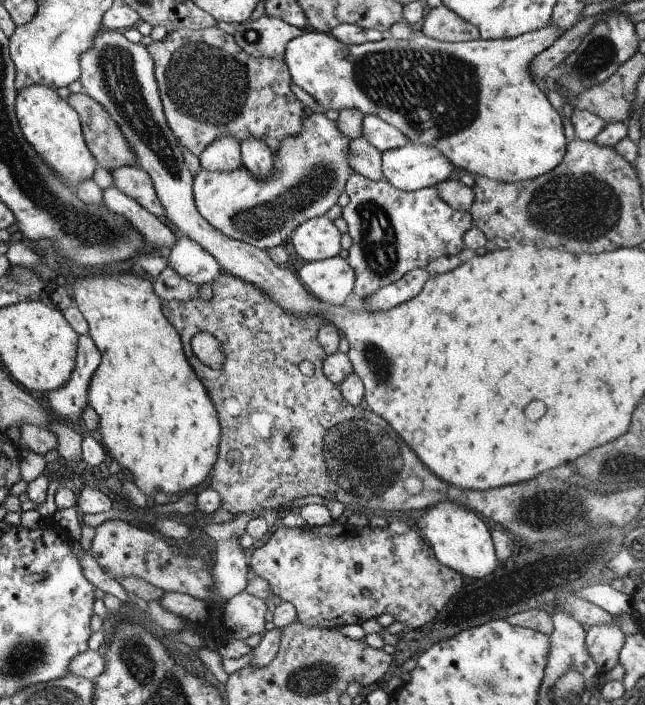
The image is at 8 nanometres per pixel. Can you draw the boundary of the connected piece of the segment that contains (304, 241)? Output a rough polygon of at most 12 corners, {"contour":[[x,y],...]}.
{"contour":[[325,215],[289,237],[308,263],[338,256],[341,234]]}

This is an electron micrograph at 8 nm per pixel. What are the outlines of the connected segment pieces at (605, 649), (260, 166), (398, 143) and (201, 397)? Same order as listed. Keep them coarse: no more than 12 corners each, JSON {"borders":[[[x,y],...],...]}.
{"borders":[[[617,621],[584,631],[584,647],[601,673],[618,666],[624,642]],[[258,139],[240,142],[242,166],[256,178],[272,171],[272,152]],[[374,115],[364,116],[361,135],[379,152],[402,148],[408,139]],[[131,274],[72,284],[87,401],[149,501],[199,486],[218,417]]]}

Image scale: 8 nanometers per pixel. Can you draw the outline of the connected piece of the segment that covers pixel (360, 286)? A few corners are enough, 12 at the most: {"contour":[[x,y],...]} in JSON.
{"contour":[[353,173],[341,210],[362,300],[470,230],[435,187]]}

